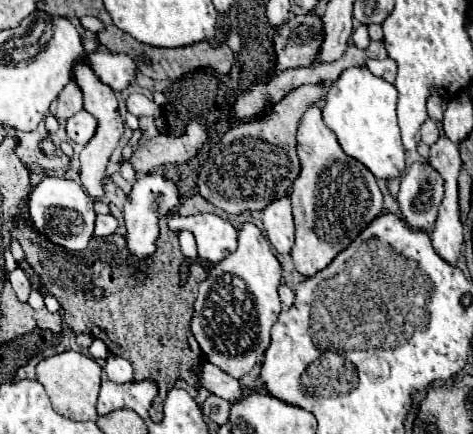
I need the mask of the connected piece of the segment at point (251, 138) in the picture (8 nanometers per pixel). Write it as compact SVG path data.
M301 86L279 100L273 110L261 118L233 126L223 138L209 150L207 162L199 174L199 194L229 214L255 212L269 206L275 198L289 194L295 178L299 176L297 156L297 126L307 106L319 106L325 98L327 86Z

